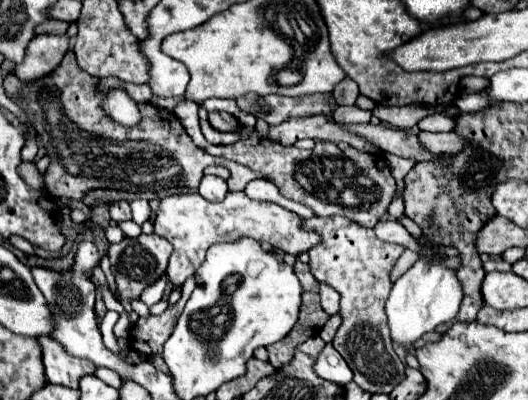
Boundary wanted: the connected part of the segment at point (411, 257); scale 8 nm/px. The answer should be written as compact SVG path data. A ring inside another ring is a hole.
M405 250L403 256L397 260L395 268L391 270L391 282L397 282L397 278L399 278L403 272L407 272L407 270L417 262L417 258L419 258L419 254L417 254L415 250Z

